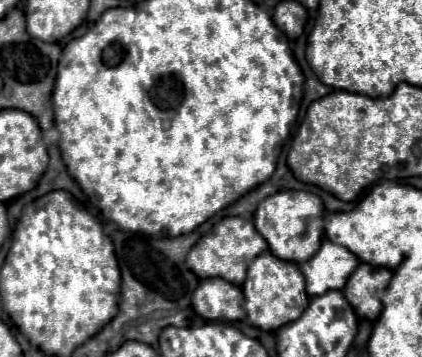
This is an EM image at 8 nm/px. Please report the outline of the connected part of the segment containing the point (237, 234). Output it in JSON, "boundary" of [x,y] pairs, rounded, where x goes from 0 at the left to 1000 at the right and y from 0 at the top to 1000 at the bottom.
{"boundary":[[[536,608],[517,630],[507,630],[507,641],[455,692],[455,703],[441,720],[441,742],[450,742],[450,754],[474,782],[526,776],[555,798],[573,798],[573,787],[583,782],[583,754],[592,731],[630,697],[635,697],[630,669],[602,641],[602,625],[592,613]]]}

